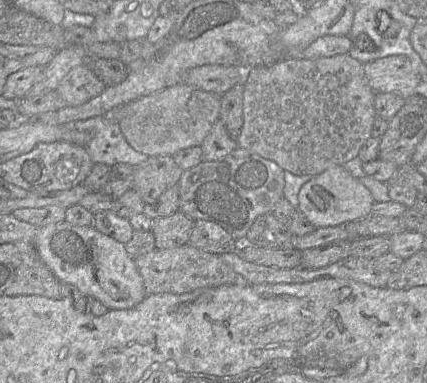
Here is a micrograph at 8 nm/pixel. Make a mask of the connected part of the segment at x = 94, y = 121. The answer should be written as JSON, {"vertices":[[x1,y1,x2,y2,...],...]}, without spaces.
{"vertices":[[105,115,65,125,74,125,78,130,92,133,92,140,86,148,94,163,103,163,109,167,117,163,136,166,149,157,133,149,126,141,118,123]]}

